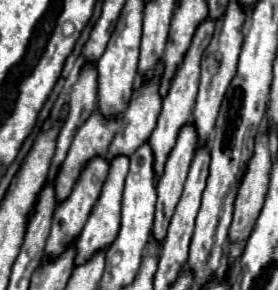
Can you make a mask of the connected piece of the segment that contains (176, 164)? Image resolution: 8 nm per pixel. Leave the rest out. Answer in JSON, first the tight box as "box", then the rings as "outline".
{"box":[152,122,198,240],"outline":[[[188,122],[182,126],[176,146],[172,148],[166,160],[164,174],[158,180],[158,202],[156,202],[156,218],[154,218],[154,228],[152,228],[152,236],[156,240],[164,240],[166,236],[170,218],[182,196],[184,180],[188,176],[188,168],[194,158],[196,146],[198,146],[198,132],[196,132],[194,122]]]}

